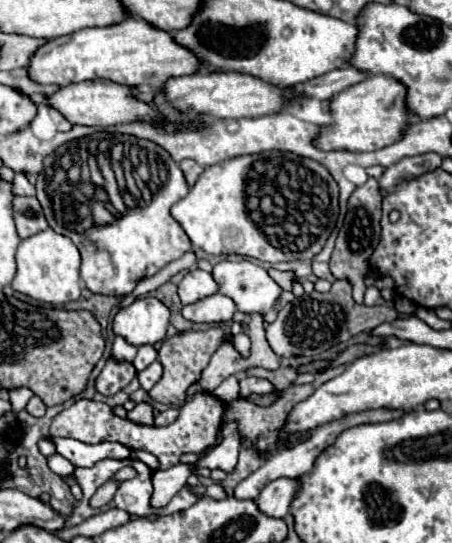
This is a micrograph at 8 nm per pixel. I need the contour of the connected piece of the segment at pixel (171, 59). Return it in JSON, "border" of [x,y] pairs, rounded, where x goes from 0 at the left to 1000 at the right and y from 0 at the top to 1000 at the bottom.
{"border":[[[277,33],[277,41],[232,52],[188,52],[153,66],[104,74],[64,107],[60,136],[73,151],[126,158],[223,144],[277,158],[347,162],[369,151],[369,144],[427,136],[440,122],[445,118],[431,110],[431,99],[392,85],[378,63],[312,41],[312,33]]]}

